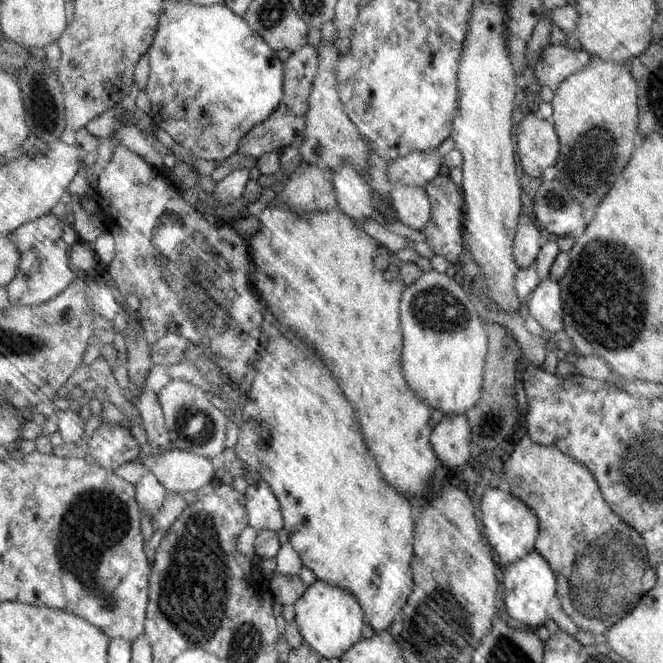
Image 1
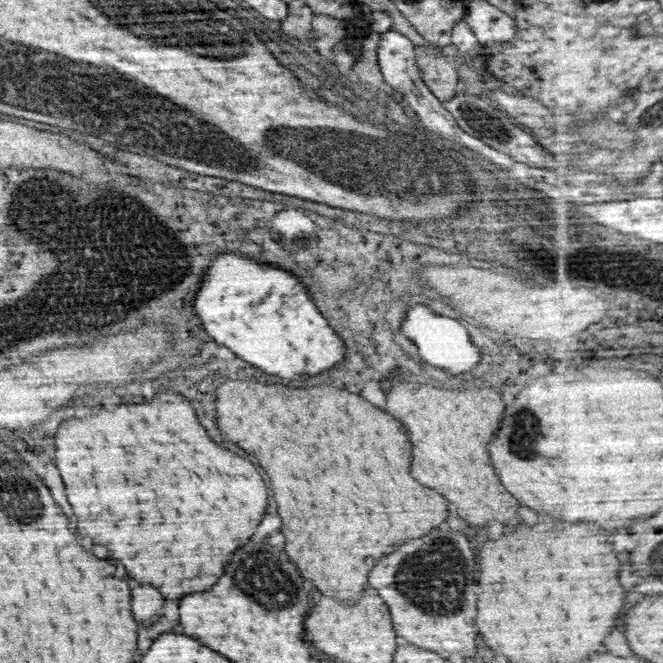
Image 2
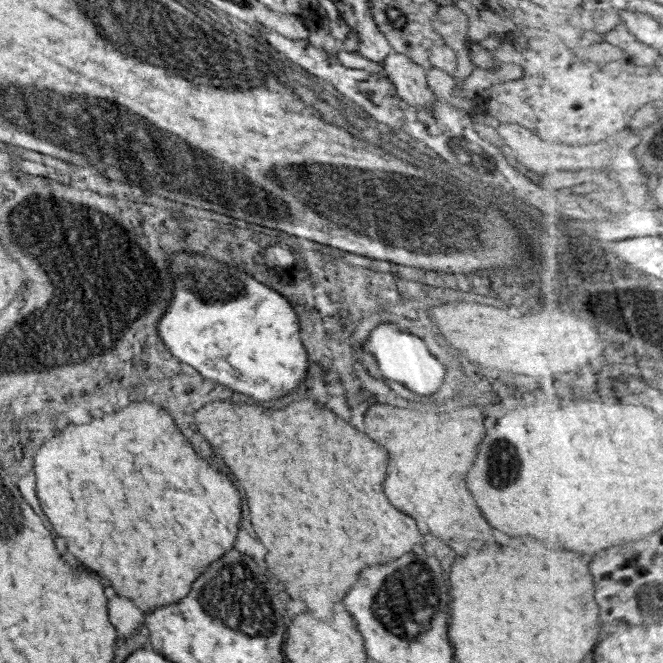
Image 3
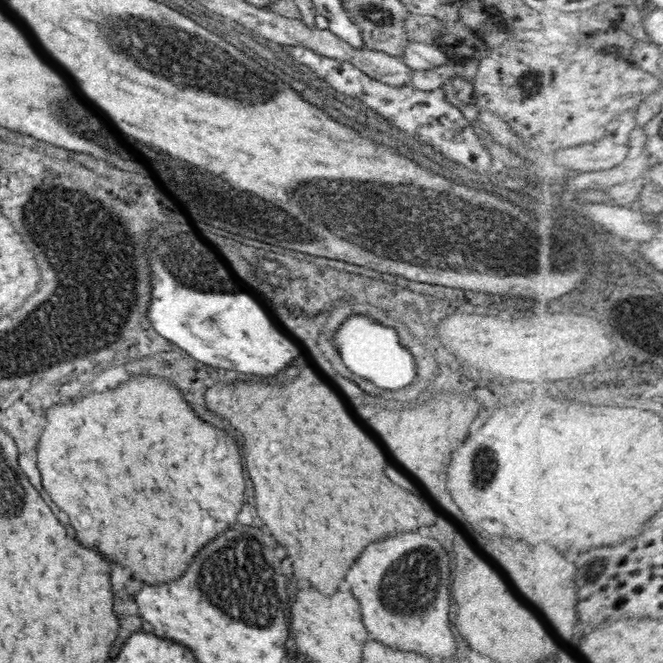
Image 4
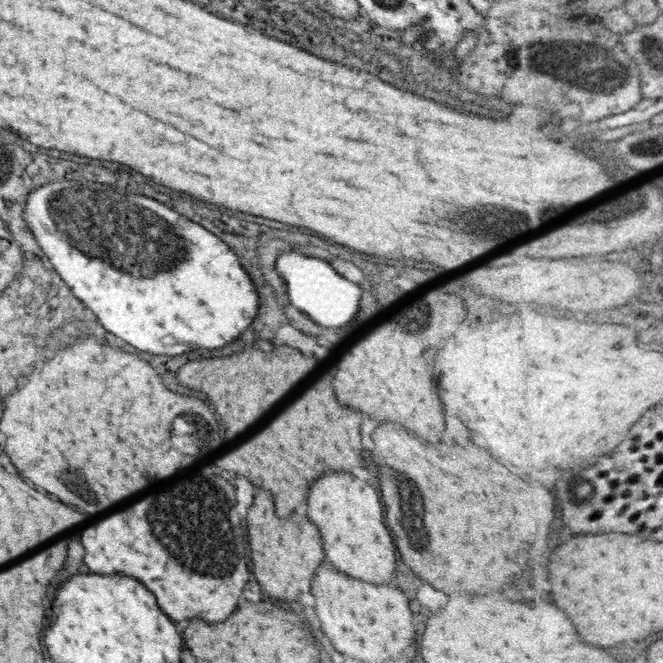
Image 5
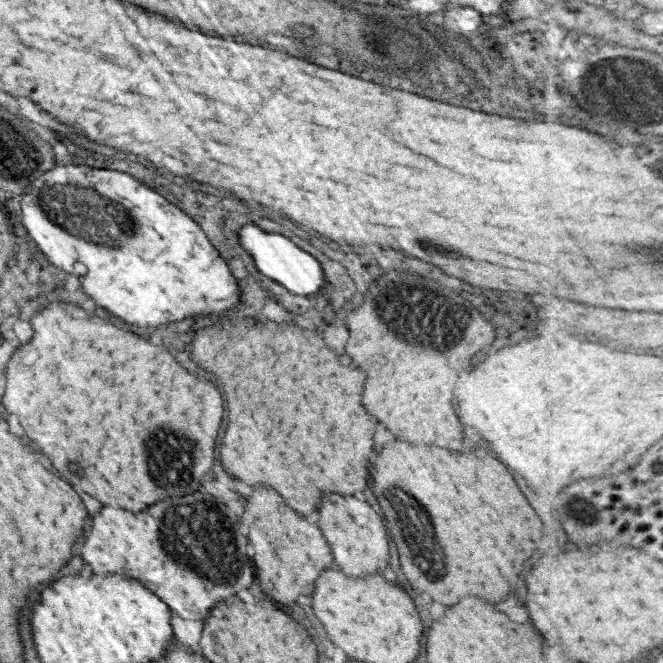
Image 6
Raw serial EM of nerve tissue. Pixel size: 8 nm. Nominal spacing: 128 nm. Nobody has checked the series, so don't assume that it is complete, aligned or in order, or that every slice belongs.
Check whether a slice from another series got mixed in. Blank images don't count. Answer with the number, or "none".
1

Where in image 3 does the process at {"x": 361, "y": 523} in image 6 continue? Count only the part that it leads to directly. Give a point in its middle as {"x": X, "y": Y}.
{"x": 401, "y": 608}

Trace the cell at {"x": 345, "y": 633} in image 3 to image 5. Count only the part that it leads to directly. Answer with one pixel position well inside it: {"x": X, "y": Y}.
{"x": 284, "y": 553}

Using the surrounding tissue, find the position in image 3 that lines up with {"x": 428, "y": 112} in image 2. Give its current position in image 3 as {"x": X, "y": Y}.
{"x": 419, "y": 146}

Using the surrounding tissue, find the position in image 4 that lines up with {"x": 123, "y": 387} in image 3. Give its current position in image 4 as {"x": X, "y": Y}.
{"x": 133, "y": 378}

